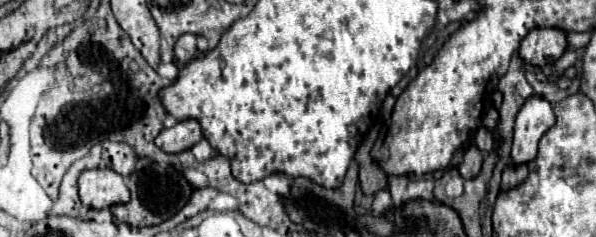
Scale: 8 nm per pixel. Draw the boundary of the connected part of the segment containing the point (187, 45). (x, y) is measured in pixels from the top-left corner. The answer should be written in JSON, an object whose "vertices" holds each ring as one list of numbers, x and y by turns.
{"vertices":[[183,34,175,44,175,56,179,64,187,64,197,54,197,36,195,34]]}

